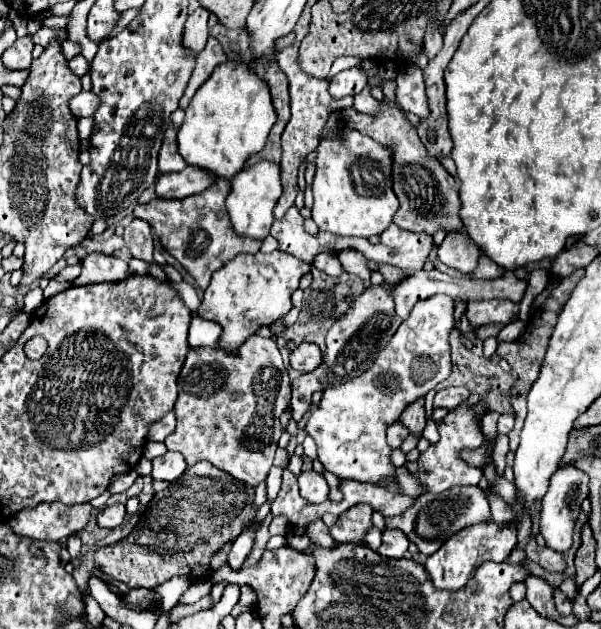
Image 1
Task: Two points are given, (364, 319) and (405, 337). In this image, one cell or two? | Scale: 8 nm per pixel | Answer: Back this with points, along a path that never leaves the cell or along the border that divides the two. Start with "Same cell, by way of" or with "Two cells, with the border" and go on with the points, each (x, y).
Two cells, with the border (325, 389), (343, 384), (352, 378), (357, 378), (366, 372), (368, 368), (371, 368), (380, 350), (386, 347), (386, 344), (398, 331), (403, 321)

